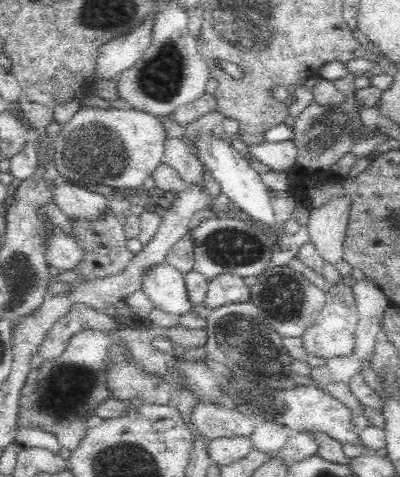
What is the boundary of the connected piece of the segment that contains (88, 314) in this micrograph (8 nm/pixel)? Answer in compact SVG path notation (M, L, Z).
M71 303L69 311L59 316L55 324L46 331L38 352L44 359L55 359L63 353L71 335L83 329L111 332L116 327L115 318L98 312L85 303Z

